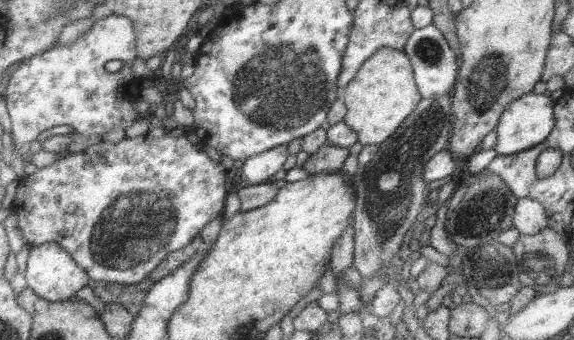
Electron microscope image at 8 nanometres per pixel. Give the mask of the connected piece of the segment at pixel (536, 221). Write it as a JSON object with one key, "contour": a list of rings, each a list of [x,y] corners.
{"contour":[[[531,197],[516,198],[512,227],[520,234],[533,235],[547,226],[547,215],[539,201]]]}

